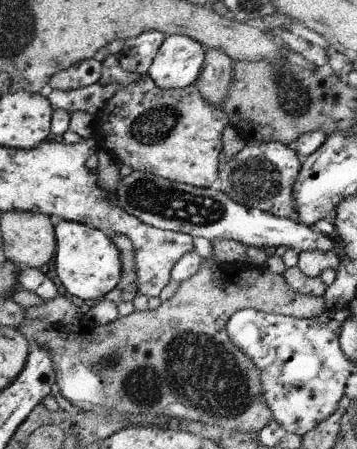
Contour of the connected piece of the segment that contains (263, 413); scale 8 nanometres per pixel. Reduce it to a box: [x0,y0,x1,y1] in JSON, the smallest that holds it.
[17,260,327,433]

